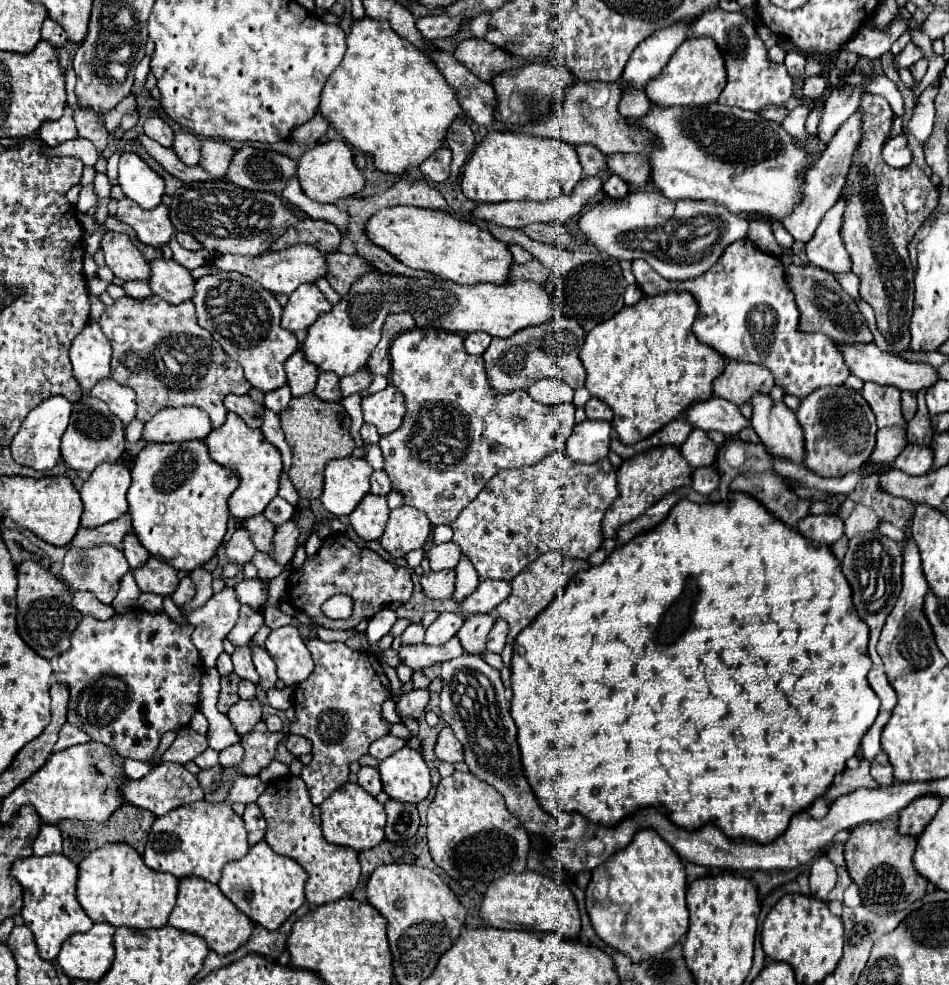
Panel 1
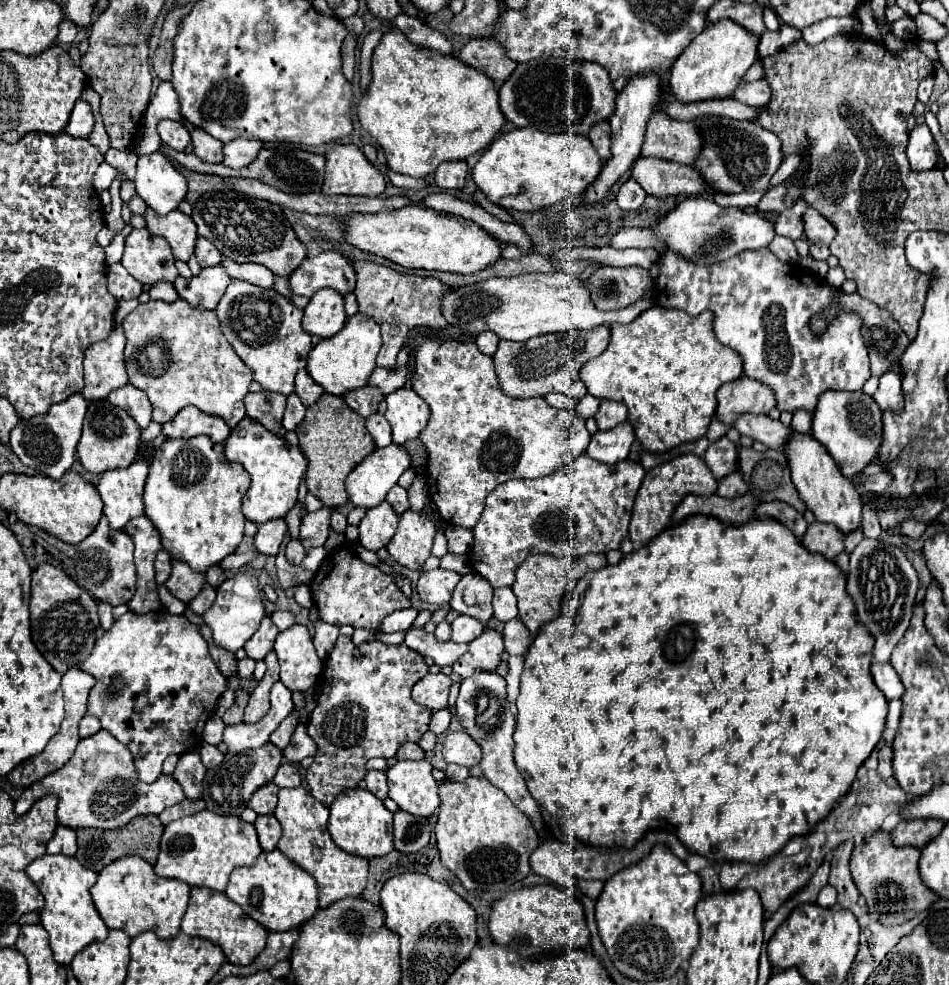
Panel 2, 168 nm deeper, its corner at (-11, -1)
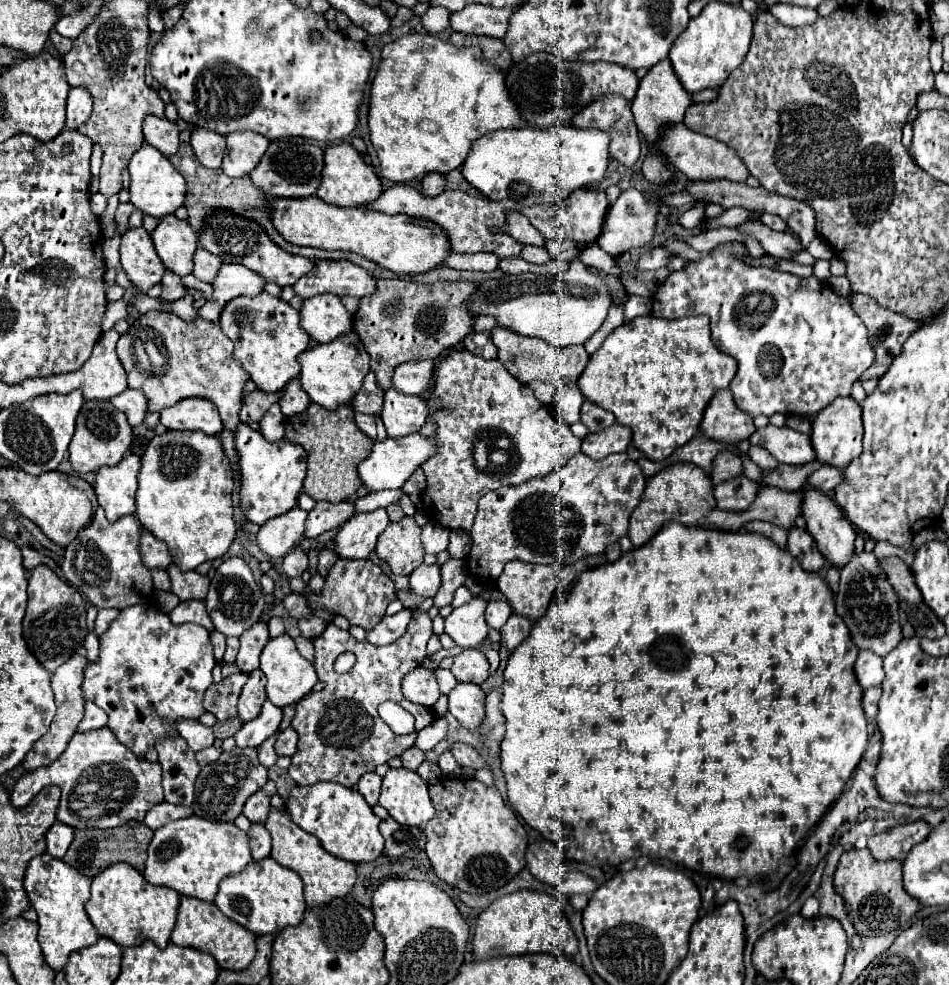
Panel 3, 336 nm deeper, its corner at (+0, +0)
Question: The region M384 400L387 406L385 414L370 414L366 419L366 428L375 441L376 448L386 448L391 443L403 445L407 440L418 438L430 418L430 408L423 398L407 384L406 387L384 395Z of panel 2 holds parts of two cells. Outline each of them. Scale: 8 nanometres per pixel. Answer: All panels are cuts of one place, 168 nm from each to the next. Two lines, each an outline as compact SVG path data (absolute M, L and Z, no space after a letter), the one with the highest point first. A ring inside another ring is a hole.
M407 384L391 394L384 395L387 411L385 418L389 422L394 444L403 445L407 440L419 437L429 418L430 408Z
M370 414L366 419L366 428L375 441L376 448L386 448L393 443L391 428L384 414Z

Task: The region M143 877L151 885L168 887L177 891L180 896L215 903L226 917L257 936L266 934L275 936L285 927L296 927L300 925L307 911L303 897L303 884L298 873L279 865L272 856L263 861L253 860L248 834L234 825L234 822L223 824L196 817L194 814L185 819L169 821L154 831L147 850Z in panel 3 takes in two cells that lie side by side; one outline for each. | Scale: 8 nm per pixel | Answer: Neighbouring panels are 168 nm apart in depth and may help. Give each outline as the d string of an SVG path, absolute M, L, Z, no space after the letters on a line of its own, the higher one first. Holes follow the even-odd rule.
M192 814L185 819L169 821L154 831L143 877L151 885L168 887L180 896L213 903L220 881L240 873L252 860L248 834L234 822L223 824Z
M272 856L263 861L252 860L240 873L222 879L213 903L226 917L257 936L275 936L285 927L296 927L307 911L300 876L292 869L279 865Z

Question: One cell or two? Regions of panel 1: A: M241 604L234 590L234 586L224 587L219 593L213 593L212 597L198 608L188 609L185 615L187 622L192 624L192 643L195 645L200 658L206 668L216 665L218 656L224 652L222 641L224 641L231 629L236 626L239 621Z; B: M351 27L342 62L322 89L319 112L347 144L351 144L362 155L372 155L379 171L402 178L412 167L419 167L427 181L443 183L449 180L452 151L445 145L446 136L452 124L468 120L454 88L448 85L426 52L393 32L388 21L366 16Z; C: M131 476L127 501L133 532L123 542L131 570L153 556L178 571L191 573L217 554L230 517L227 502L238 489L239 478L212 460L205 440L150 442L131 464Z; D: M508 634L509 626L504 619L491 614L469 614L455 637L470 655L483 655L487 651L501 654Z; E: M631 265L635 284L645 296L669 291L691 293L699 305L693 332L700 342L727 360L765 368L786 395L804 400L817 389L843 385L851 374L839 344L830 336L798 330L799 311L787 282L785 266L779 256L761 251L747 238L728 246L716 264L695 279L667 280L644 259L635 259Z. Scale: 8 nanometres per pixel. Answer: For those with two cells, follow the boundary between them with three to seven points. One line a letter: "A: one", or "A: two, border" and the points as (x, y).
A: one
B: two, border (444, 145), (432, 152), (419, 165), (419, 168)
C: two, border (133, 532), (141, 544), (151, 555)
D: two, border (495, 617), (486, 638), (485, 647), (487, 650)
E: one

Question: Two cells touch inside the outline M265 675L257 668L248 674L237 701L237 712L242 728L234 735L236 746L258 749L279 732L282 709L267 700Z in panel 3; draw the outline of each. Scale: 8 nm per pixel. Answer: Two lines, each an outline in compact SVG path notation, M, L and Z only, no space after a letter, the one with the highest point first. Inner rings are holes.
M260 668L248 674L248 680L242 686L237 701L237 717L242 720L242 724L249 723L260 715L262 705L267 700L265 683L265 675Z
M270 700L264 701L260 715L253 721L242 724L240 731L234 735L236 746L256 750L260 748L269 737L279 732L282 711Z

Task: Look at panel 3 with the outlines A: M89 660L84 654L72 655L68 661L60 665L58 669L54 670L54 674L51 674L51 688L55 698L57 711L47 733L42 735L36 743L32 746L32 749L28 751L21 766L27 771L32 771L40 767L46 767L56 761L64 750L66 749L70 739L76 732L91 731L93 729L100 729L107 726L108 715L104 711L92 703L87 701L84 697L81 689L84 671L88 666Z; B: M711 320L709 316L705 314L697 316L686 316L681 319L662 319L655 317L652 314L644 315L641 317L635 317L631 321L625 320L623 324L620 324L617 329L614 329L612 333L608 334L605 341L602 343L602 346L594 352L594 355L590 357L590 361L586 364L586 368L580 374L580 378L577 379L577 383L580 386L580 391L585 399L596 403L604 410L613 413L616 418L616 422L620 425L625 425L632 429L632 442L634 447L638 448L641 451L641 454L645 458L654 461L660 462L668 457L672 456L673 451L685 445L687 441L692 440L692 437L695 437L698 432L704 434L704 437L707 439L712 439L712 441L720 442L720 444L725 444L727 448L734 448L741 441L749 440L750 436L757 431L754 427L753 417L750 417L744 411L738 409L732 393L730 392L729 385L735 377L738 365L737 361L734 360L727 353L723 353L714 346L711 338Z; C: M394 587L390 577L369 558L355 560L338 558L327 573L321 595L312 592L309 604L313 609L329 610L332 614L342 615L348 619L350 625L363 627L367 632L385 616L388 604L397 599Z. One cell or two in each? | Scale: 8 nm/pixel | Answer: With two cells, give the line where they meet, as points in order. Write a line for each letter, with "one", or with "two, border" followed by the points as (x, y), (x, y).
A: two, border (86, 700), (84, 702), (83, 716), (76, 728), (77, 731)
B: two, border (728, 388), (718, 390), (711, 397), (704, 409), (698, 427), (699, 431)
C: one

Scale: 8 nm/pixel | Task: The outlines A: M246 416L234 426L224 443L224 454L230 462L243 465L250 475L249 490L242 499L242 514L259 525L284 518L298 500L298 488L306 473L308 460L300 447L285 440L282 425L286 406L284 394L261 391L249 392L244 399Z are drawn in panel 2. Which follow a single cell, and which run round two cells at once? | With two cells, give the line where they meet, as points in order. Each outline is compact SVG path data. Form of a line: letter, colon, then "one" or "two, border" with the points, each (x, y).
A: two, border (246, 416), (255, 419), (274, 433), (283, 437)

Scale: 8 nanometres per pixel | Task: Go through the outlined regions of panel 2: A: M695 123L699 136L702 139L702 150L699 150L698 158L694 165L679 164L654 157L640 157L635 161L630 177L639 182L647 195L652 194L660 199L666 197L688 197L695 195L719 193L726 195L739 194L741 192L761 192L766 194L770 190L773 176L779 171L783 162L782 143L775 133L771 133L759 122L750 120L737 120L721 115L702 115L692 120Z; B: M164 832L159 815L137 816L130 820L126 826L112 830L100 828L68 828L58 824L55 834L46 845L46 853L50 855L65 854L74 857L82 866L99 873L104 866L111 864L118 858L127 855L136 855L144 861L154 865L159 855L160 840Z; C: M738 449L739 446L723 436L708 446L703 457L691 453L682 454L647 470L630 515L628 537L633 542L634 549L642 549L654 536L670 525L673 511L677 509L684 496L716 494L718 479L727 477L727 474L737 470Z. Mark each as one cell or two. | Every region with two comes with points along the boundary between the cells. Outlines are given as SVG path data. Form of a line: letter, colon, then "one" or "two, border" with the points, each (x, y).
A: two, border (694, 165), (701, 178), (709, 191)
B: two, border (75, 829), (77, 849), (74, 857)
C: two, border (703, 457), (702, 460), (717, 479)

